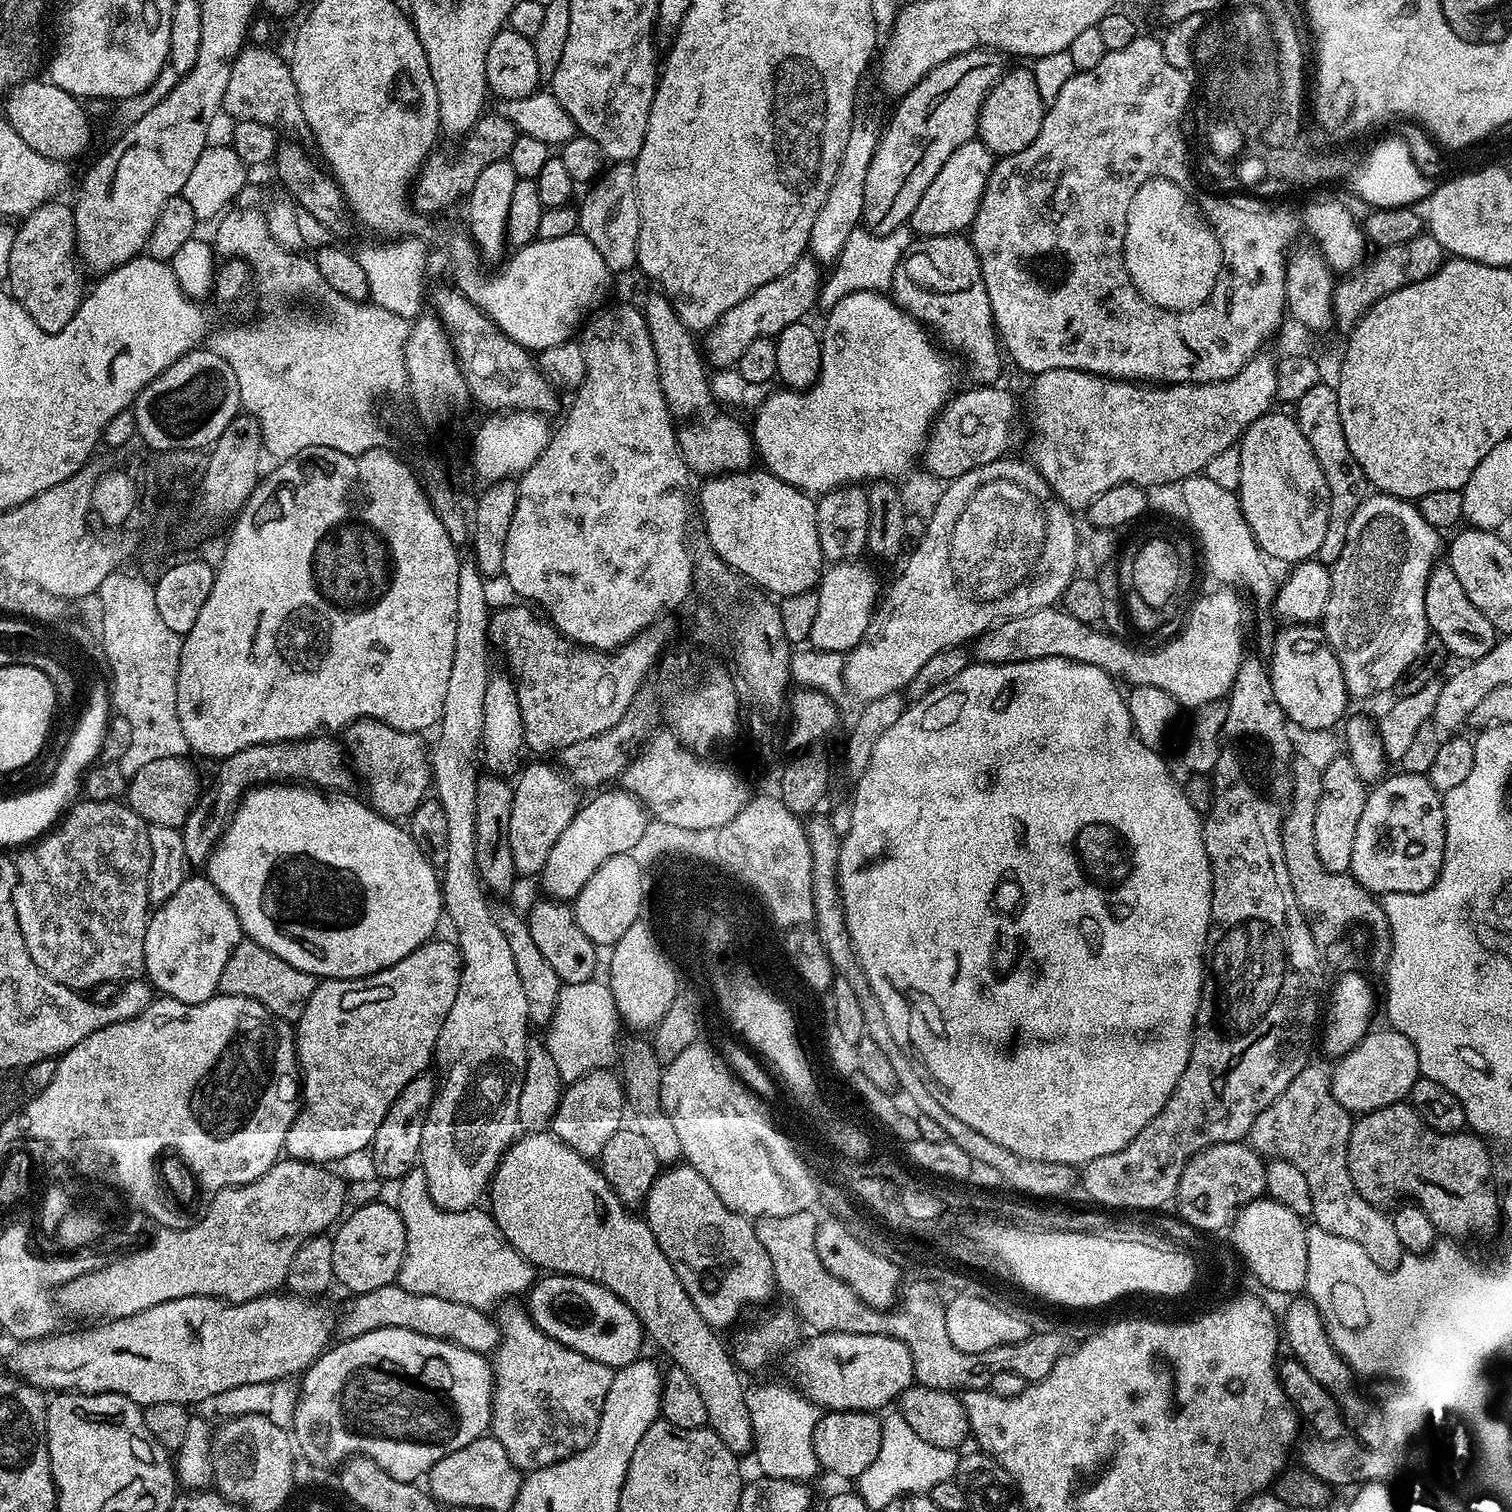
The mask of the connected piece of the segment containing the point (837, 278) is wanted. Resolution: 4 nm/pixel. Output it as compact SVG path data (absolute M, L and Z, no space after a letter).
M857 226L847 238L842 254L837 257L831 269L833 272L830 278L827 277L821 285L819 307L824 310L830 309L846 294L889 289L892 285L894 270L911 244L912 234L907 227L896 228L885 235L877 235L862 226Z

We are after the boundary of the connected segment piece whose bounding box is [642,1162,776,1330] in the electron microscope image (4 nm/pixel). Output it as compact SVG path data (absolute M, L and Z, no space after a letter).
M681 1162L661 1171L644 1200L642 1216L648 1221L658 1246L662 1246L662 1254L670 1258L670 1266L674 1266L678 1282L686 1286L690 1302L698 1306L698 1314L702 1314L702 1318L706 1318L712 1328L725 1330L724 1328L730 1327L751 1304L764 1304L771 1298L776 1288L774 1270L770 1254L766 1254L766 1246L758 1242L753 1221L741 1212L730 1210L730 1206L726 1206L726 1202L718 1198L714 1186L710 1186L710 1182L702 1178L702 1174L698 1174L698 1170L694 1170L691 1164Z

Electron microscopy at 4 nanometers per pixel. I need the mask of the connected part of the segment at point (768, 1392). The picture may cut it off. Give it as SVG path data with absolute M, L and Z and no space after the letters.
M749 1383L744 1389L746 1410L750 1410L752 1423L754 1457L763 1475L808 1482L815 1472L821 1471L814 1454L814 1428L818 1426L822 1412L799 1390L785 1384Z

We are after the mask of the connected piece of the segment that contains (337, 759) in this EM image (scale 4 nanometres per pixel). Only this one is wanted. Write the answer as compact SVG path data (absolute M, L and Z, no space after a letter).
M328 734L310 736L306 740L283 740L273 744L246 746L238 754L230 754L219 761L216 781L203 789L199 802L190 810L183 826L186 858L189 865L207 865L208 856L216 849L216 843L228 827L236 805L249 788L277 782L299 782L321 790L351 789L354 772L346 759L346 749L339 739Z

